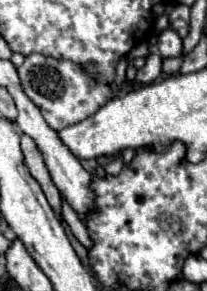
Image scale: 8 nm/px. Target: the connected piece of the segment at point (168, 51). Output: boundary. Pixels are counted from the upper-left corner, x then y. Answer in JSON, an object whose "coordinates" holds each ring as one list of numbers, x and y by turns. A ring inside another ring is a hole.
{"coordinates":[[166,28,158,34,158,50,164,58,180,56,182,54,182,38,172,28]]}

